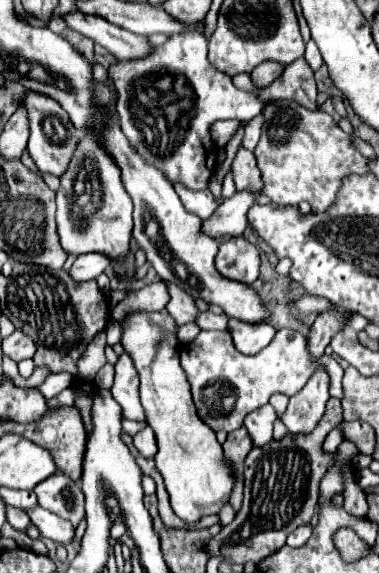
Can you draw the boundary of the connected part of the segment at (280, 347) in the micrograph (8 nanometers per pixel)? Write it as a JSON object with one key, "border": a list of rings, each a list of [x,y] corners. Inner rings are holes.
{"border":[[[282,328],[276,338],[262,352],[254,356],[240,354],[234,348],[230,332],[206,332],[202,330],[192,342],[180,346],[180,366],[192,388],[192,398],[198,416],[212,428],[232,432],[242,426],[244,416],[264,404],[268,404],[274,392],[294,396],[312,376],[314,368],[324,366],[330,374],[330,396],[342,398],[342,376],[344,370],[332,356],[322,356],[316,362],[306,352],[306,338],[290,328]]]}

